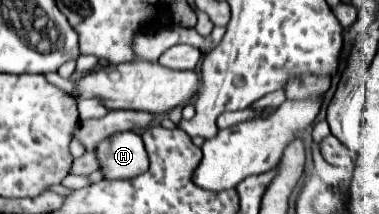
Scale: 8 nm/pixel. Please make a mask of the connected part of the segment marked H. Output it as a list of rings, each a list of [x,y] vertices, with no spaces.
[[[120,132],[104,140],[96,154],[100,156],[106,178],[134,178],[148,170],[148,154],[136,132]]]

